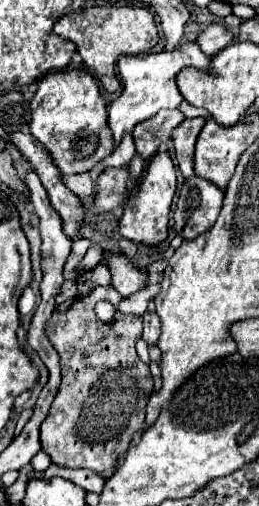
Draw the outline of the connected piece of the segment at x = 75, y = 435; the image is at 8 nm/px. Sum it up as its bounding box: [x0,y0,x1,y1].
[41,285,153,477]

